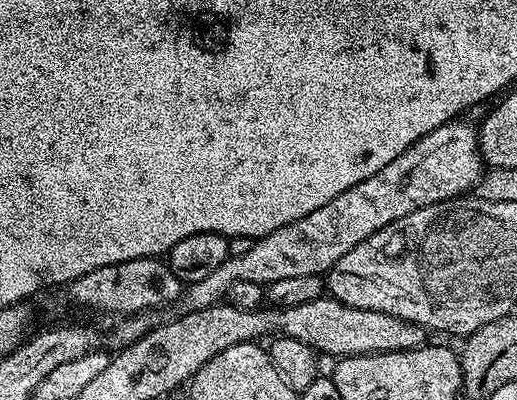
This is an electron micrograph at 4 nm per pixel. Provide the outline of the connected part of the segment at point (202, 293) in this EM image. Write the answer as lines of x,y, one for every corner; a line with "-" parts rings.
455,118
449,124
432,130
432,134
424,134
424,138
408,146
404,154
392,158
392,162
388,162
384,170
376,170
372,178
364,178
364,182
356,182
356,186
336,194
336,198
332,198
332,202
328,202
325,206
320,206
320,210
312,210
312,214
304,214
304,218
296,218
296,222
288,222
288,226
272,230
272,234
257,237
252,247
244,254
229,255
222,265
212,271
212,274
208,274
202,281
191,283
181,293
181,311
204,310
219,303
225,297
228,286
232,286
232,282
256,282
265,286
279,281
280,278
300,275
322,276
329,273
330,267
340,262
340,258
344,258
348,250
360,246
360,242
364,242
384,226
412,214
412,210
420,210
429,204
445,204
469,193
466,191
469,188
471,191
481,180
484,165
478,149
478,128
475,125
461,124
462,122
461,119

